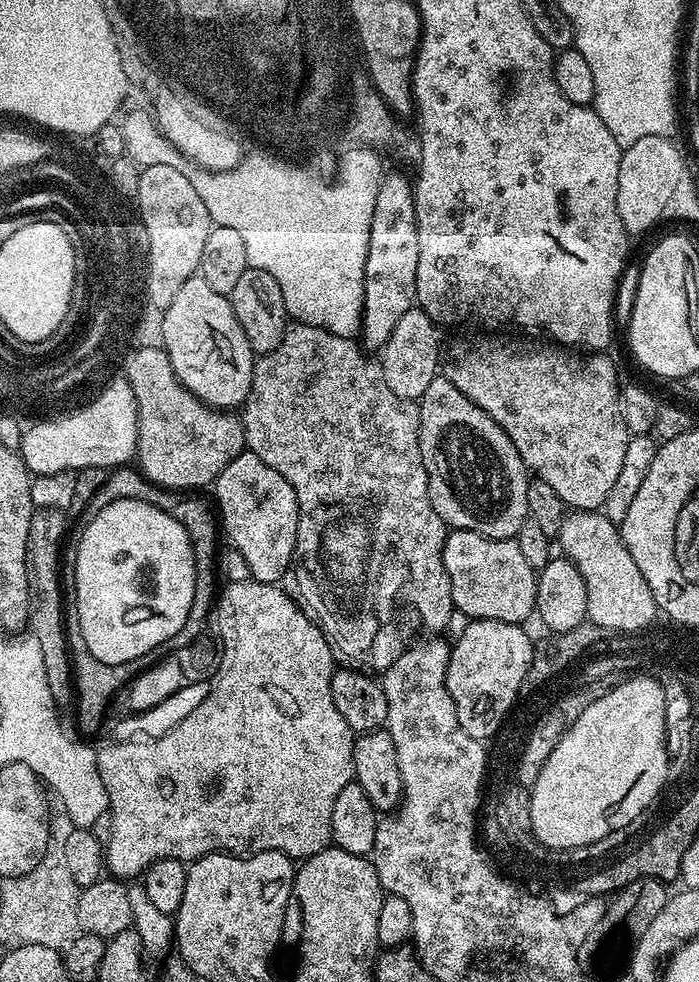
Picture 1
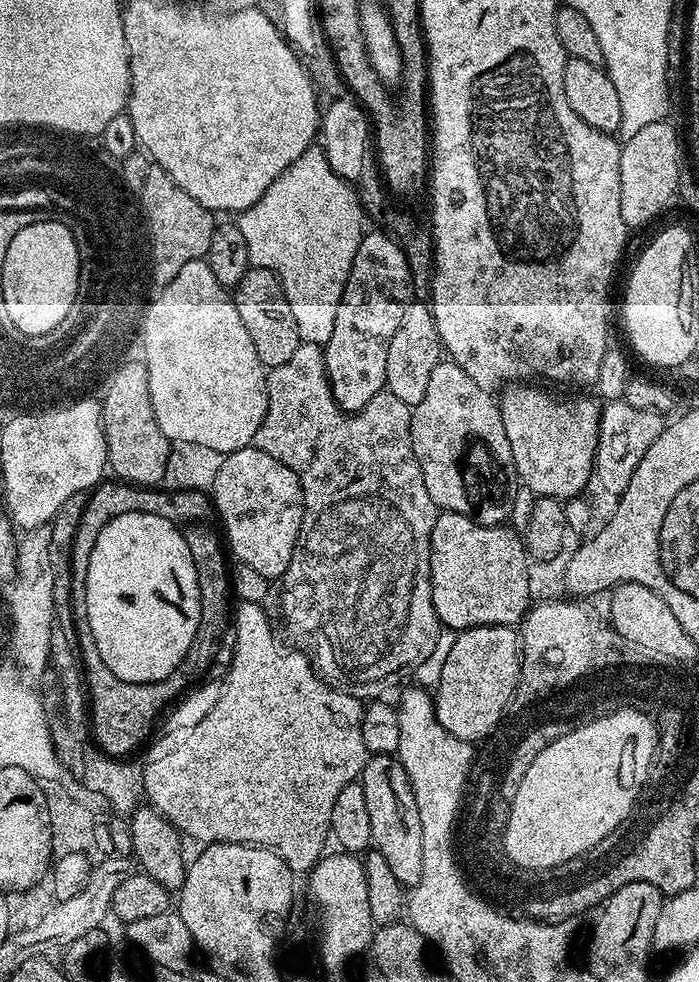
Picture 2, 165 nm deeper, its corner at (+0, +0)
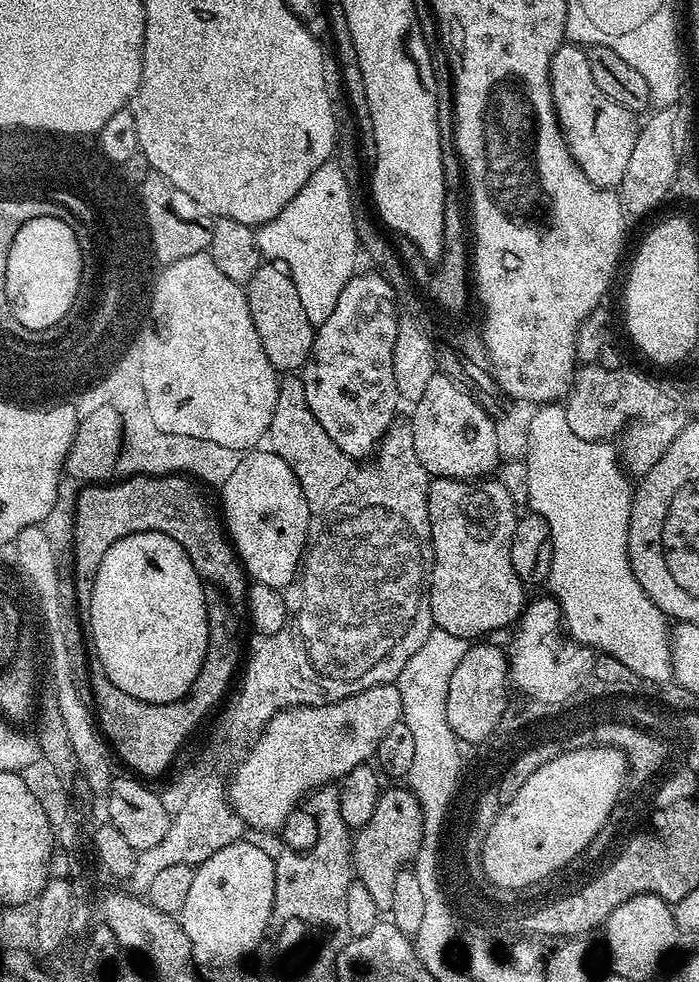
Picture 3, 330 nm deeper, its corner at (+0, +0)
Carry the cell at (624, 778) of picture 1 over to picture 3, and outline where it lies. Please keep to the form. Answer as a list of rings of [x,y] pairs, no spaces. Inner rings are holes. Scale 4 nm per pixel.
[[[602,747],[572,749],[550,758],[546,766],[538,766],[538,770],[522,782],[522,790],[518,790],[518,794],[514,794],[509,804],[501,809],[485,836],[480,856],[489,882],[499,889],[508,882],[526,887],[536,882],[543,872],[549,872],[551,867],[565,865],[581,855],[588,836],[600,828],[604,812],[612,808],[612,796],[616,796],[616,788],[620,788],[620,772],[624,772],[624,764],[619,764],[618,754],[605,752]]]

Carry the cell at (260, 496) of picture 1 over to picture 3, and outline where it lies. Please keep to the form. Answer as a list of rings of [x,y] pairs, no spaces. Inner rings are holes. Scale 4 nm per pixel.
[[[260,451],[241,455],[234,474],[219,489],[224,503],[222,523],[245,573],[257,584],[283,590],[295,581],[303,561],[308,546],[310,510],[294,470],[276,452]]]

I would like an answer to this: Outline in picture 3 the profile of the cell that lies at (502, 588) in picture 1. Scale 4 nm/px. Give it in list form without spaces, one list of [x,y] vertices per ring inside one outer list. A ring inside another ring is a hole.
[[[437,476],[428,486],[428,517],[432,535],[432,570],[428,586],[428,601],[432,611],[432,623],[469,642],[488,638],[491,632],[511,629],[520,618],[526,603],[526,586],[514,574],[514,562],[510,562],[510,542],[518,519],[518,505],[506,494],[496,478],[455,480]]]

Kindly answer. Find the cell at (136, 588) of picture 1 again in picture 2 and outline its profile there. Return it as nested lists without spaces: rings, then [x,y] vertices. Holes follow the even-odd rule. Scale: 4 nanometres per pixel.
[[[122,513],[106,522],[90,554],[86,614],[102,662],[131,684],[156,684],[180,666],[199,624],[199,590],[183,531],[158,514]]]

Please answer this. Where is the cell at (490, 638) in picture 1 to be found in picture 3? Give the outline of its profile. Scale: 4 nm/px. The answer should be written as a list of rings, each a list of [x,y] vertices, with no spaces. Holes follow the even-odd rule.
[[[476,642],[469,646],[466,654],[462,654],[458,666],[454,666],[454,674],[450,674],[450,690],[446,694],[446,722],[450,730],[454,730],[457,741],[465,745],[466,743],[476,744],[479,740],[481,742],[488,740],[498,725],[498,720],[502,717],[509,698],[508,658],[505,649],[495,648],[488,643],[492,642]]]

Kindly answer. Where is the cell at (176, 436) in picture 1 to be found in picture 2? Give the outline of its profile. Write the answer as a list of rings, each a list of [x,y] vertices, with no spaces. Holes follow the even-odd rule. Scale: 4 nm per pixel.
[[[132,364],[124,368],[112,384],[105,408],[108,440],[108,468],[113,477],[131,485],[156,486],[165,479],[170,441],[158,430],[150,398],[144,396],[144,368]]]

